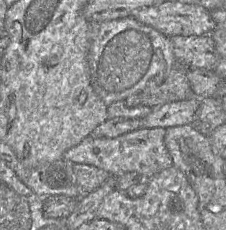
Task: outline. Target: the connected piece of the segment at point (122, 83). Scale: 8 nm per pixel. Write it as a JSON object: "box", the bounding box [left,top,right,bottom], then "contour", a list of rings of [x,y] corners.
{"box":[88,16,176,106],"contour":[[[128,16],[92,23],[88,64],[91,86],[108,106],[116,101],[124,101],[132,94],[140,93],[150,79],[174,67],[176,58],[170,37]]]}

